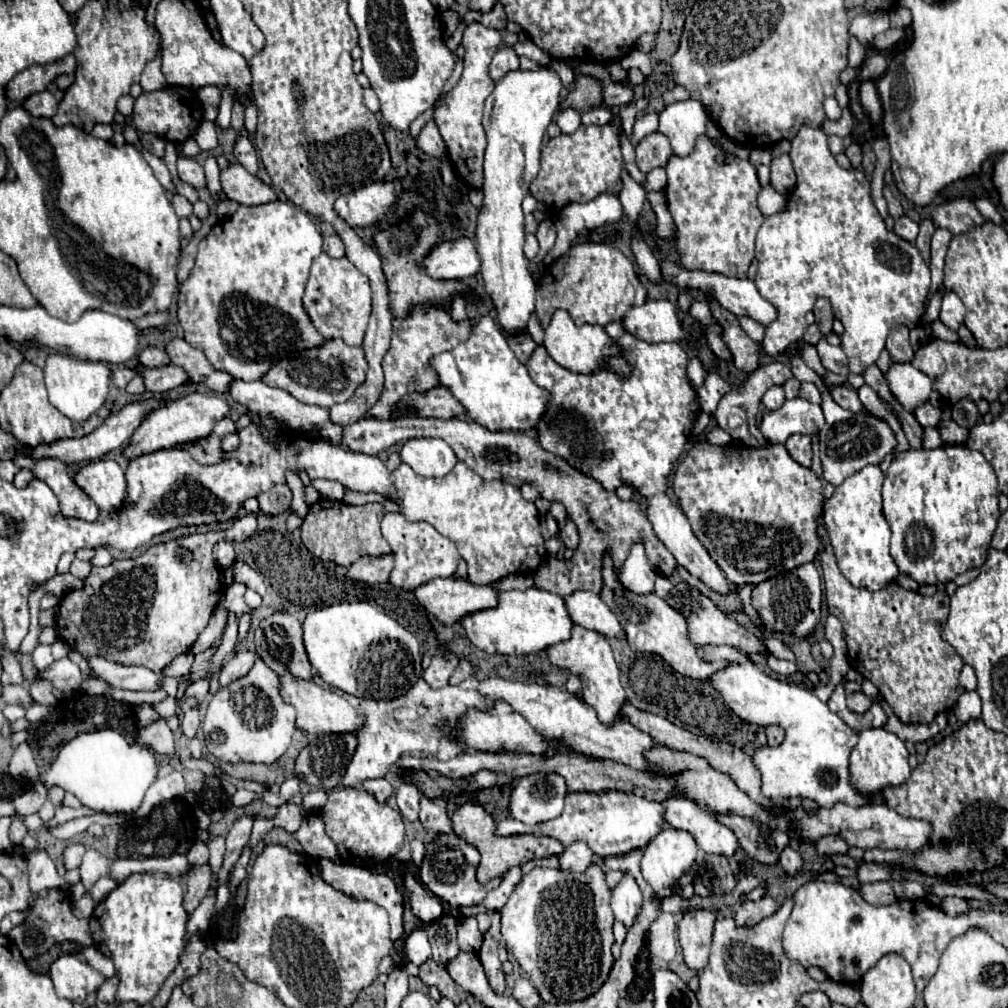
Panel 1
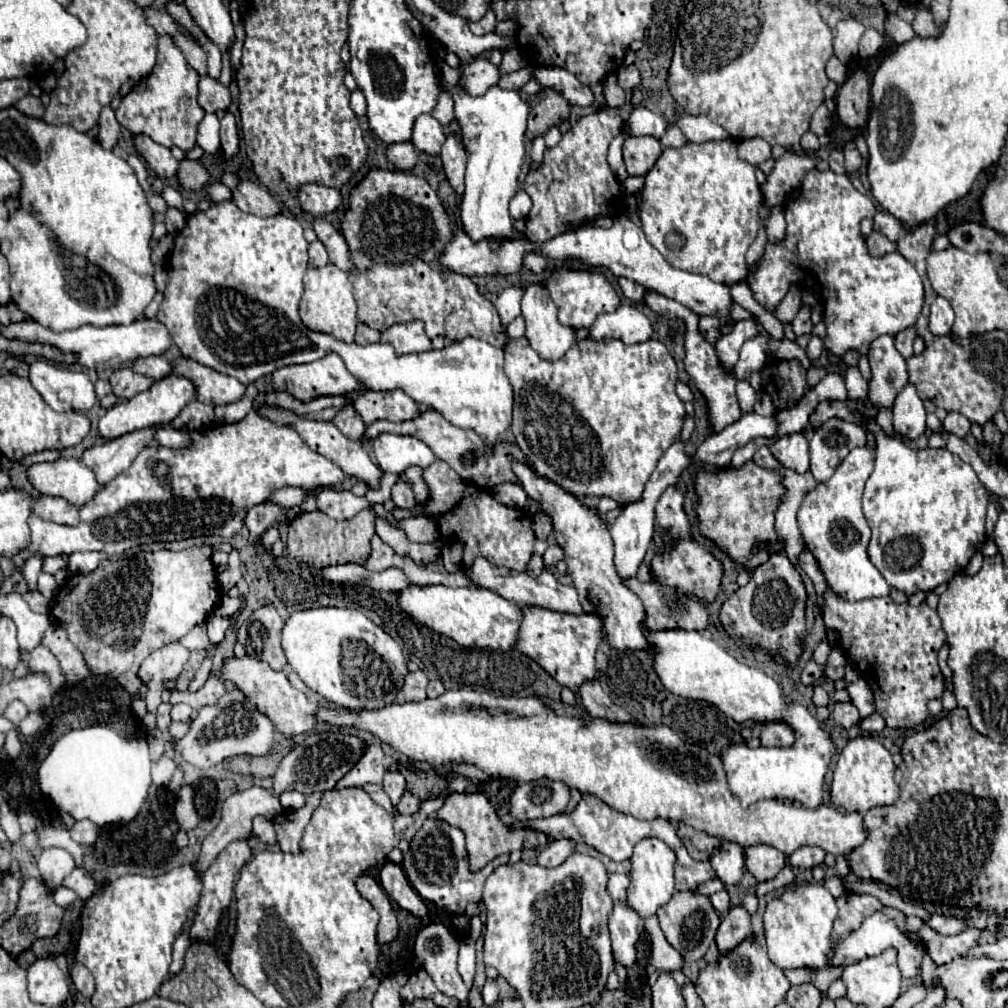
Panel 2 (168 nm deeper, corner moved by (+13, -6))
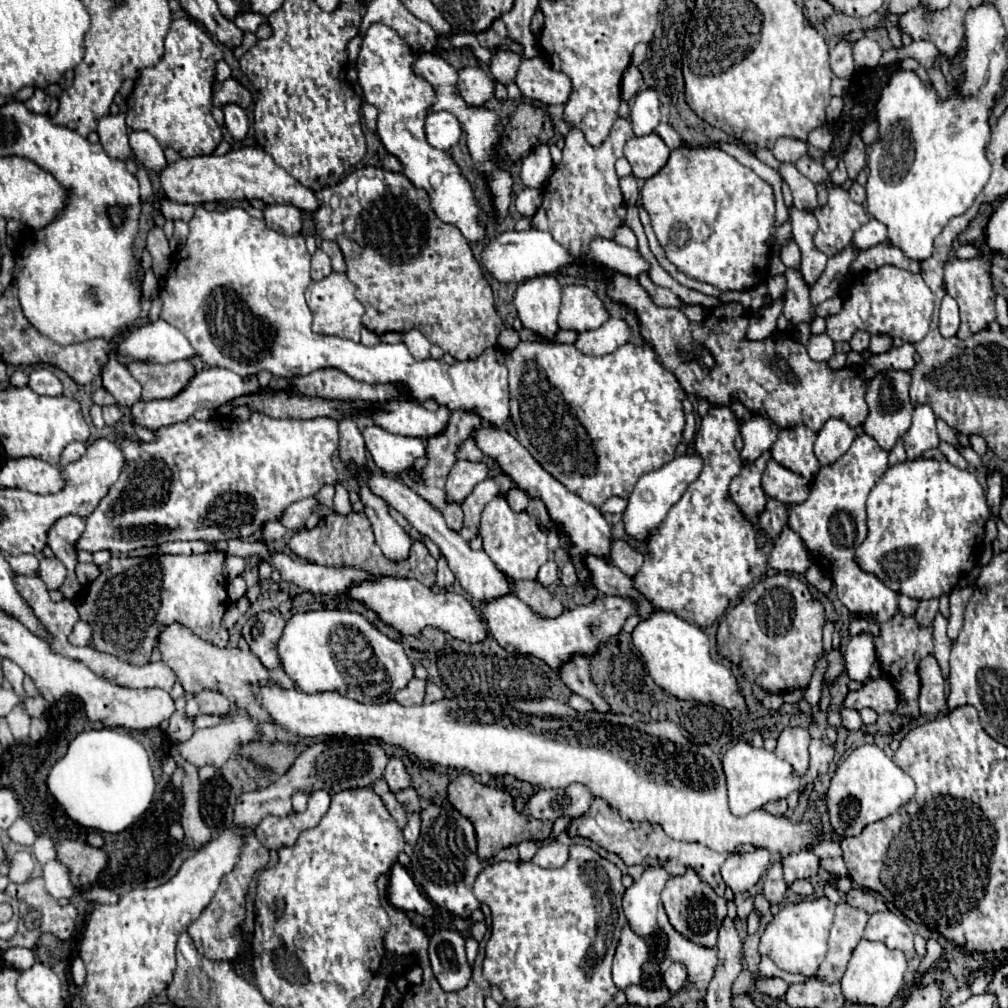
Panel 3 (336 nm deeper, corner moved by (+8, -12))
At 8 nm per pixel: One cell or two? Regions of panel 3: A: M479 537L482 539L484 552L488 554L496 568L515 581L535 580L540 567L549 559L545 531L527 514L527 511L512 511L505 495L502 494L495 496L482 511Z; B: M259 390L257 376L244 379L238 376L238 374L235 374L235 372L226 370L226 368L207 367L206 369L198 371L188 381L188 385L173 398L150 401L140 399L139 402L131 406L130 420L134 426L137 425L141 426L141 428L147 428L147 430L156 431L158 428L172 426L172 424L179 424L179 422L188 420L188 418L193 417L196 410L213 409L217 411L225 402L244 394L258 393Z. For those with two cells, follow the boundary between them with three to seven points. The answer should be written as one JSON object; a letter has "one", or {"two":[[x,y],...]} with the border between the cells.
{"A":"one","B":"one"}

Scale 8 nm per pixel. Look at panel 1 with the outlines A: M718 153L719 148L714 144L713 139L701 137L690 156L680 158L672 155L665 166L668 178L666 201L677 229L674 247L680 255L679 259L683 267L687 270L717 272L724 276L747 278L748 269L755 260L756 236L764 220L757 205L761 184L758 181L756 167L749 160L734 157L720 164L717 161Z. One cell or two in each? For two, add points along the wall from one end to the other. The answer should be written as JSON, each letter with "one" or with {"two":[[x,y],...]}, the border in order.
{"A":"one"}

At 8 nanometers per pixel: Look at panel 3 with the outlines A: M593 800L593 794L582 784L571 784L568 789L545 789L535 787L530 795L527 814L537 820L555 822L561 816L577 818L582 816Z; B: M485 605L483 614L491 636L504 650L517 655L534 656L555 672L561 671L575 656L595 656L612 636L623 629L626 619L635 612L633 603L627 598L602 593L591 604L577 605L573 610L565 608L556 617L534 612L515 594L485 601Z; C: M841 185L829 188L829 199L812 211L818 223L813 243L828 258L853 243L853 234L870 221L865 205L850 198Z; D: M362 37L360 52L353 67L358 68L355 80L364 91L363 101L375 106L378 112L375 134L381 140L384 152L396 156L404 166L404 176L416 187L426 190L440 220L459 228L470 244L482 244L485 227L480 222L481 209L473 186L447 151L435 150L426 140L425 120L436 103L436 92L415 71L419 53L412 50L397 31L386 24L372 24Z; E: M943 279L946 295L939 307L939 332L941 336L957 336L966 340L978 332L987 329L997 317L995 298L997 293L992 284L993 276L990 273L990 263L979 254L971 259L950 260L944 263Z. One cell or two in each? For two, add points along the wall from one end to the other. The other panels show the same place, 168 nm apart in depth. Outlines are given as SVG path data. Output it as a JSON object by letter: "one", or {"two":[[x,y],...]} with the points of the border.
{"A":"one","B":"one","C":"one","D":"one","E":{"two":[[946,293],[958,306],[960,321],[956,335]]}}

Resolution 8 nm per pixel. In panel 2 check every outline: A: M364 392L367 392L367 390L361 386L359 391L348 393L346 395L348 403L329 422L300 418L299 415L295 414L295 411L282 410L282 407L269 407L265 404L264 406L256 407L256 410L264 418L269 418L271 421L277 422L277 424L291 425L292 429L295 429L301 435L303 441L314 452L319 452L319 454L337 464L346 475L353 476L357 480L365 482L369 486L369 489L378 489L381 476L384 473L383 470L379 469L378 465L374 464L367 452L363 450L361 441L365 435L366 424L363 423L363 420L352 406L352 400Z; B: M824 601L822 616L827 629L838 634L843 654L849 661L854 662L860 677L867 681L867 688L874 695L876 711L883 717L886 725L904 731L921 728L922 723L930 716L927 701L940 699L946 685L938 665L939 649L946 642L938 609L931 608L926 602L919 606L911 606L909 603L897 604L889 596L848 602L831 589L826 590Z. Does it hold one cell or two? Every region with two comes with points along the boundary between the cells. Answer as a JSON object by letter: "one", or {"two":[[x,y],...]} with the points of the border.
{"A":{"two":[[332,420],[332,423],[344,435],[353,440],[360,441]]},"B":"one"}

